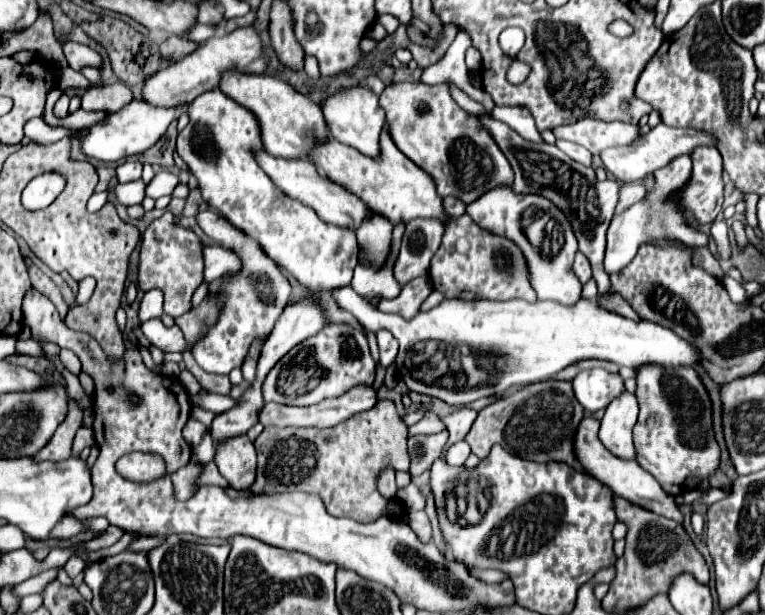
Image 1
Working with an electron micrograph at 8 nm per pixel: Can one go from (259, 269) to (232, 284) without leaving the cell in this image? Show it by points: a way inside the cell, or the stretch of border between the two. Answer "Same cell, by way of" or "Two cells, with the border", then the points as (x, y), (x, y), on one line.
Same cell, by way of (247, 281)

